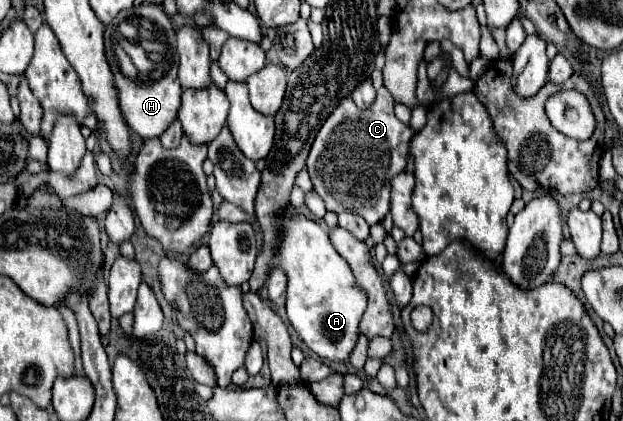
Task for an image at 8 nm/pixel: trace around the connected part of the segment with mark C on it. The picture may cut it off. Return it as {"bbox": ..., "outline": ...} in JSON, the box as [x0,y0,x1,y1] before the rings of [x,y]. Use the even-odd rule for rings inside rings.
{"bbox":[307,87,415,225],"outline":[[[381,87],[377,91],[377,99],[369,109],[357,109],[351,97],[345,97],[329,115],[329,119],[321,125],[309,157],[307,157],[307,171],[313,181],[313,189],[319,193],[319,197],[325,201],[327,211],[341,213],[351,211],[361,215],[369,225],[379,223],[389,213],[389,197],[391,197],[391,179],[393,175],[399,175],[407,167],[409,159],[409,139],[413,139],[415,131],[407,125],[403,125],[395,113],[393,113],[395,99],[391,93]],[[361,151],[389,151],[389,167],[383,163],[383,171],[377,171],[377,175],[365,175],[365,171],[359,171],[361,163]],[[335,173],[351,173],[357,177],[357,187],[347,187],[347,179],[335,179]]]}

